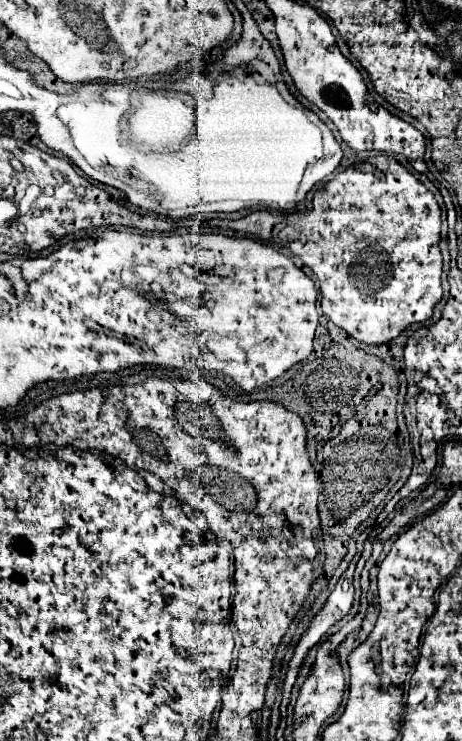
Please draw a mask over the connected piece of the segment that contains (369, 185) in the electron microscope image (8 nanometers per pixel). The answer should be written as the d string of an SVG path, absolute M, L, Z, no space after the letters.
M379 155L367 159L361 165L345 169L339 177L319 189L313 197L313 209L309 213L287 217L287 225L283 225L283 235L281 215L273 215L267 211L257 211L243 219L229 221L227 227L257 235L265 243L271 241L273 235L275 243L287 247L317 275L323 315L337 327L345 329L357 341L379 345L389 343L409 325L427 321L433 315L435 303L443 297L443 255L439 249L441 209L435 201L435 195L397 159L389 155Z

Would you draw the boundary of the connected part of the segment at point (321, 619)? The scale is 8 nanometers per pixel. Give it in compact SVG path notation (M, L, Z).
M341 577L335 585L335 589L331 591L331 597L327 597L323 609L311 619L311 623L307 625L305 633L301 635L299 643L295 645L295 651L293 651L293 657L289 661L289 671L285 675L285 685L283 685L283 701L281 701L281 721L285 719L285 709L289 705L289 695L291 695L291 687L295 683L295 677L297 677L297 671L299 671L299 665L303 663L303 657L307 655L309 647L317 645L319 639L327 633L327 629L343 619L349 609L351 609L351 603L353 603L353 585L351 585L351 579L347 577Z

